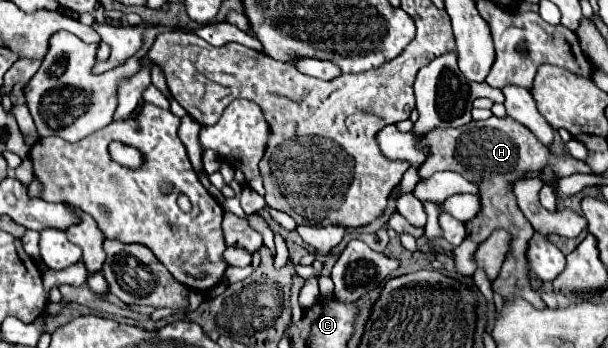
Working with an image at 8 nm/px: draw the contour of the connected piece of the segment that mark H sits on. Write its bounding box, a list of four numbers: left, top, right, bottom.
[419,116,592,308]

